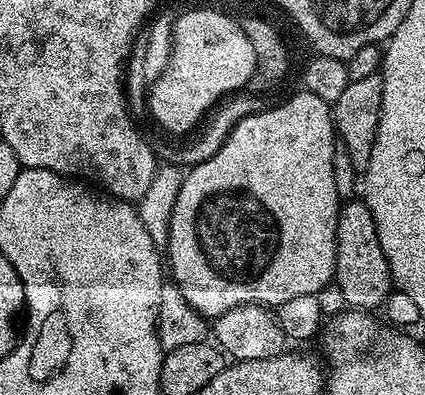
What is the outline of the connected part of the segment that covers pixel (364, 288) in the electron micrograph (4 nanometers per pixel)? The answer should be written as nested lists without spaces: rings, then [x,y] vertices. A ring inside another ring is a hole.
[[[352,197],[339,208],[337,233],[335,234],[335,278],[333,280],[345,296],[348,308],[374,312],[387,302],[387,294],[393,289],[391,270],[381,253],[381,241],[373,225],[366,202]]]

